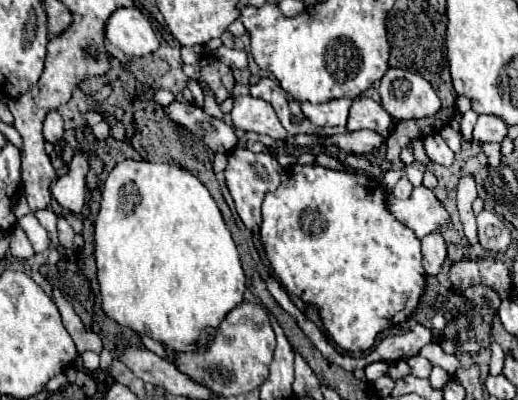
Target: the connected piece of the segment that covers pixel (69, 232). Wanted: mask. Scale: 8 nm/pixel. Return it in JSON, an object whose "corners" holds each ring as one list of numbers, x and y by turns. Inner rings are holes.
{"corners":[[59,218,57,234,59,234,59,244,61,244,61,248,71,248,71,246,73,246,75,232,73,232,73,228,67,224,67,220,65,220,65,218]]}

